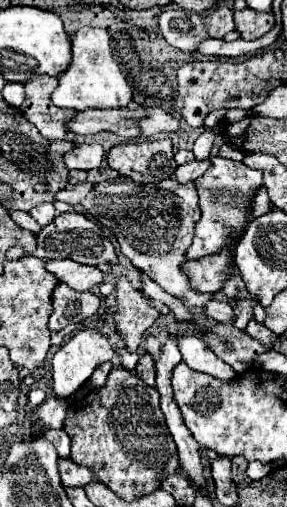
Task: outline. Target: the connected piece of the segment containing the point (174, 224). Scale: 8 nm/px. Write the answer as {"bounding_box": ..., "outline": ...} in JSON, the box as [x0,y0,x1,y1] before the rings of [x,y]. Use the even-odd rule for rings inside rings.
{"bounding_box":[81,176,215,308],"outline":[[[119,176],[115,180],[95,184],[81,204],[97,220],[97,224],[115,234],[121,254],[127,256],[135,268],[149,274],[149,278],[153,278],[171,296],[181,298],[187,308],[203,308],[207,302],[215,300],[215,294],[203,294],[189,288],[189,278],[181,268],[187,262],[185,254],[193,242],[195,224],[201,220],[195,182],[181,184],[175,178],[169,178],[159,184],[141,186]]]}

